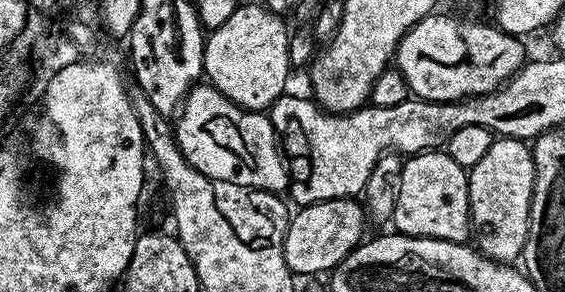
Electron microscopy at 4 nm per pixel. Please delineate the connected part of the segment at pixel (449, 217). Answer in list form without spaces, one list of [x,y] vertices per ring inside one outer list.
[[[432,149],[410,156],[404,162],[401,173],[401,193],[397,193],[394,230],[400,235],[415,235],[418,239],[467,243],[472,234],[468,178],[468,172],[459,167],[446,150]]]

